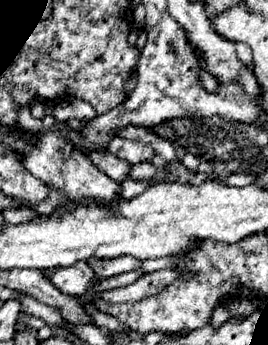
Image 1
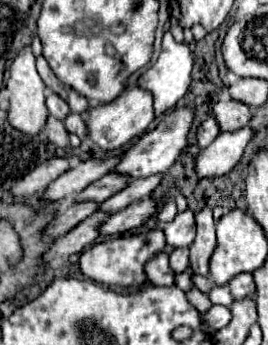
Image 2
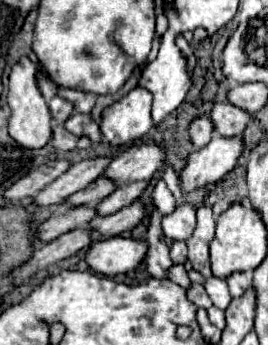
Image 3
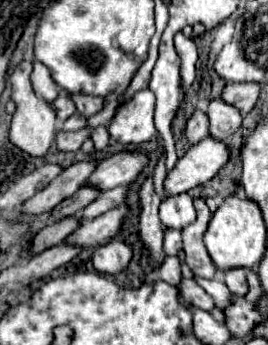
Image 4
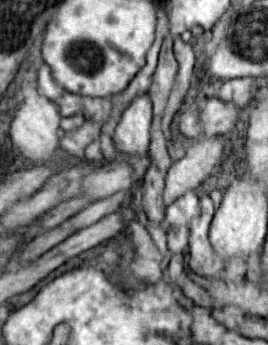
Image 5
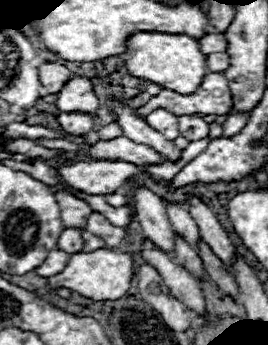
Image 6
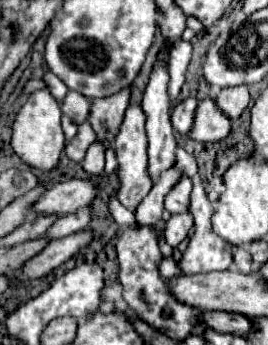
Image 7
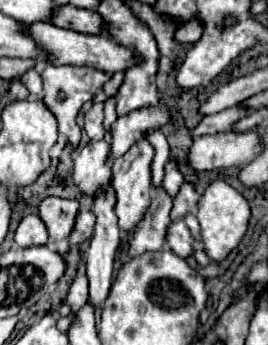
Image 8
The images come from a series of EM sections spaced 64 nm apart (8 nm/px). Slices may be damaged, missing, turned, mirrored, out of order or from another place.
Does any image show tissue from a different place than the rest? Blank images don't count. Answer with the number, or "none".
1

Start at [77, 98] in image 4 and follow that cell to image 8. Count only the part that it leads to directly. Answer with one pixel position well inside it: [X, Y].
[151, 233]

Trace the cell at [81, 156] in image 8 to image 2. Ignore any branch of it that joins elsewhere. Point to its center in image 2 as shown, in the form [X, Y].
[180, 233]

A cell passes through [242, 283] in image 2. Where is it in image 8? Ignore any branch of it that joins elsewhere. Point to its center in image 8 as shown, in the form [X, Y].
[32, 80]

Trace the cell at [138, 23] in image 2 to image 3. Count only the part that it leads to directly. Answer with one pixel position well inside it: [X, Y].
[104, 0]

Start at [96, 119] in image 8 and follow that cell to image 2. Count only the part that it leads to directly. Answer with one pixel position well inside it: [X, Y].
[179, 259]

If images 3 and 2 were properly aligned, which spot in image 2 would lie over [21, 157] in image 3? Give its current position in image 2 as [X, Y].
[18, 150]

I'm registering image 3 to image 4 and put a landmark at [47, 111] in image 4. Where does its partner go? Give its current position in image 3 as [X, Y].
[46, 111]

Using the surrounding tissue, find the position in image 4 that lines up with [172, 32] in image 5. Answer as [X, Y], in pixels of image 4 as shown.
[172, 24]

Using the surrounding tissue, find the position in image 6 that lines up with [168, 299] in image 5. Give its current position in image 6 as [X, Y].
[256, 131]

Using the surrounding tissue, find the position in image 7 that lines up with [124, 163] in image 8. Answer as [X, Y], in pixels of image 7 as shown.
[145, 181]

